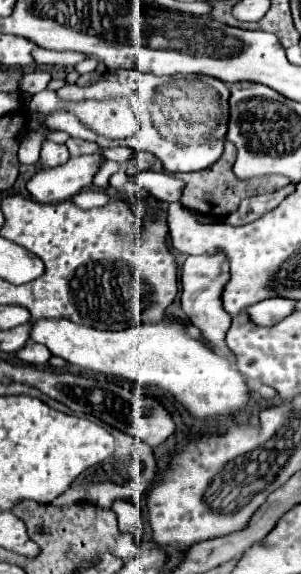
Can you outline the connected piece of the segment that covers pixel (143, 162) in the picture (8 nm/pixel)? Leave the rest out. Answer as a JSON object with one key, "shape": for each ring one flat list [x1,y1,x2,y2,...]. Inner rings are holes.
{"shape":[[137,153,131,161,129,161,129,169,127,169,127,173,133,177,133,175,137,175,137,173,141,173,141,171,153,171,153,155,145,155,145,153]]}

